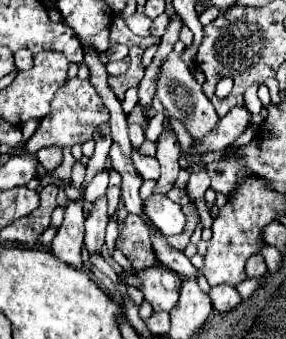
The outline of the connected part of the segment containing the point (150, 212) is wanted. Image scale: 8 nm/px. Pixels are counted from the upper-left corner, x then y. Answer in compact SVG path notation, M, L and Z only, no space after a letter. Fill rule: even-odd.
M152 193L148 199L144 199L144 215L164 235L180 233L184 227L184 221L186 221L180 205L162 193Z

